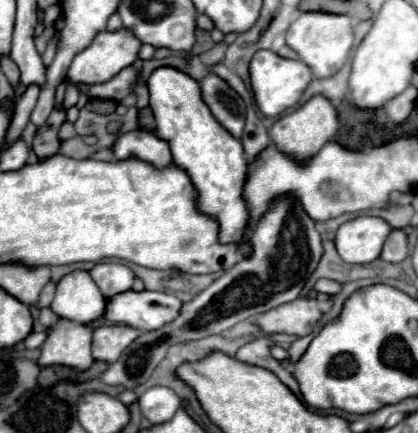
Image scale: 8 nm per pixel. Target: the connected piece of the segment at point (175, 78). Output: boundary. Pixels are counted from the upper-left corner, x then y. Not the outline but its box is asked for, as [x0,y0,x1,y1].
[147,67,253,257]

